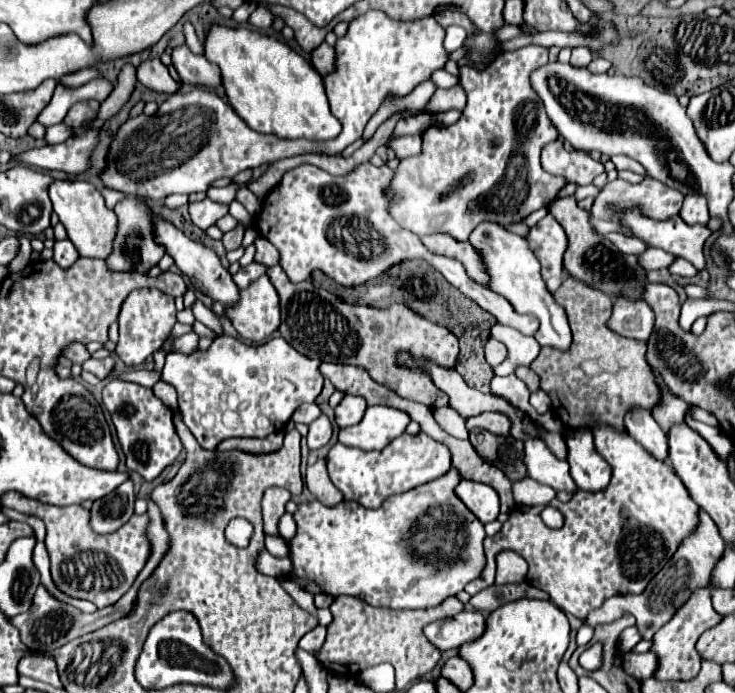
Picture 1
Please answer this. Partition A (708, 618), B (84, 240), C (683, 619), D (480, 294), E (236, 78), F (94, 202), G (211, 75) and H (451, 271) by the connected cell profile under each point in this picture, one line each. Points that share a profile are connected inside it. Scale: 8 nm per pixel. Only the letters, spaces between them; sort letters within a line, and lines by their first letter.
A C
B F
D H
E
G

